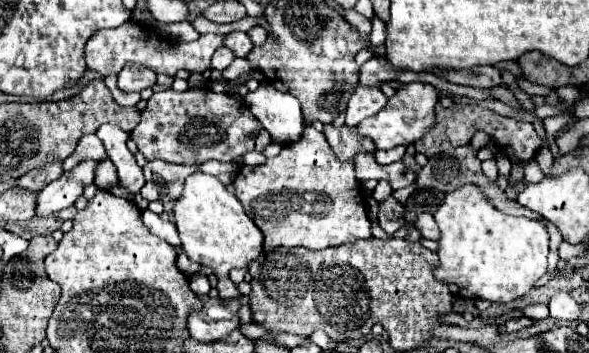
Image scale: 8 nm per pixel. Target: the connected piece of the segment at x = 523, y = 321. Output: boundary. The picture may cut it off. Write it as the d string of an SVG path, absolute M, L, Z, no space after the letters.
M511 318L511 320L507 320L505 322L505 332L507 334L513 334L513 332L519 332L519 330L523 330L523 328L527 328L527 326L531 326L533 324L533 320L531 318Z

